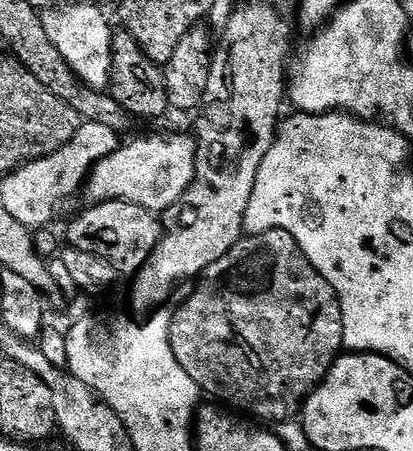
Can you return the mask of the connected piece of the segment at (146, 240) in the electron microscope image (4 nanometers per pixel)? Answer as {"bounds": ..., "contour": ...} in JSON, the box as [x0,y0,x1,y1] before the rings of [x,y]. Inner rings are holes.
{"bounds":[65,200,164,274],"contour":[[[103,200],[89,205],[66,228],[65,243],[76,250],[96,254],[109,262],[120,274],[133,274],[146,264],[156,250],[164,231],[159,213],[123,200]]]}

